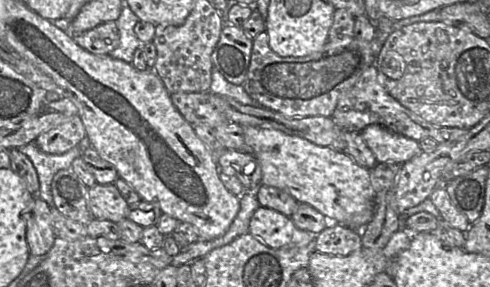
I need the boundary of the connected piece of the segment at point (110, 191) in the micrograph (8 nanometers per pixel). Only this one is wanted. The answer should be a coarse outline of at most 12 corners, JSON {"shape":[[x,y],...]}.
{"shape":[[114,183],[88,189],[93,218],[119,223],[129,205]]}

